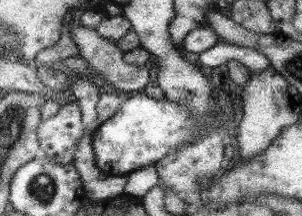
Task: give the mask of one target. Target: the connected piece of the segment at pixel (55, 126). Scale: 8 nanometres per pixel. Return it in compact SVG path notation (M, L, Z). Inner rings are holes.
M74 101L61 105L53 116L41 120L35 133L40 154L60 166L71 164L77 142L84 136L80 122L80 110Z

